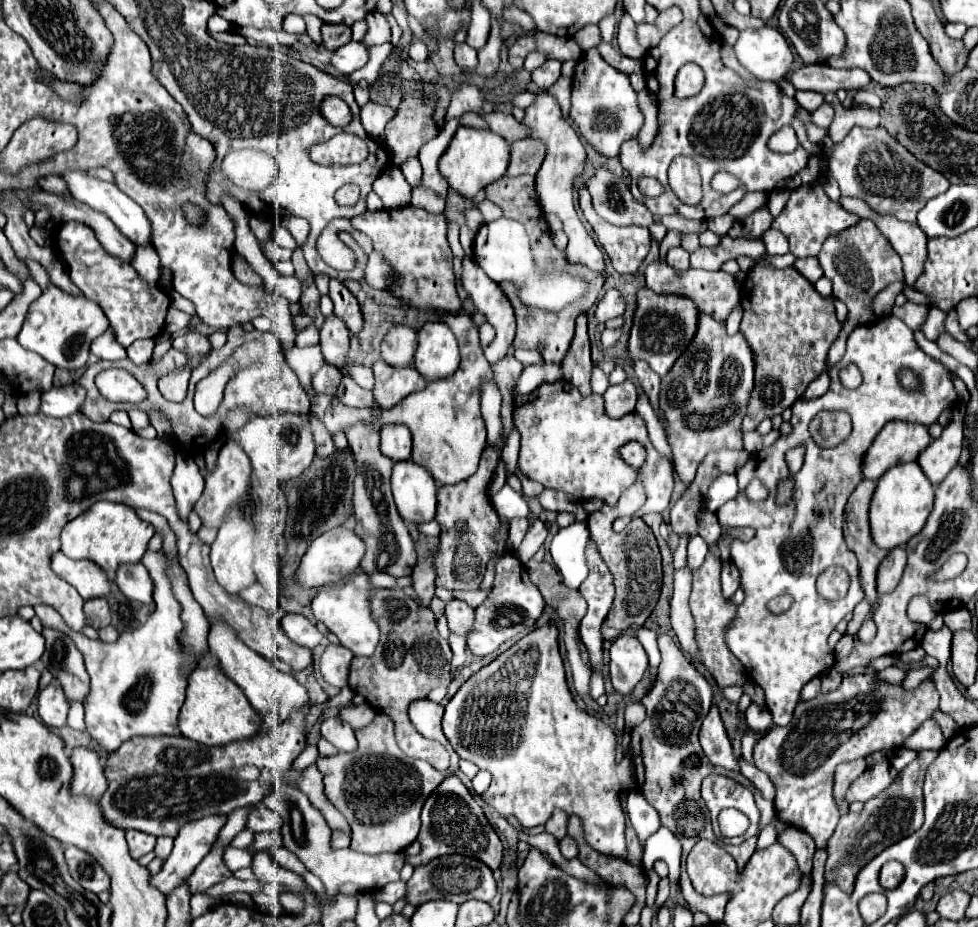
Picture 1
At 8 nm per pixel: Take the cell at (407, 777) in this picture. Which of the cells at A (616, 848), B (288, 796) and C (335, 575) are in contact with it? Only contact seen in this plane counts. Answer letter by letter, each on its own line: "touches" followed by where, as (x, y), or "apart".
A: touches (442, 728)
B: touches (373, 854)
C: apart

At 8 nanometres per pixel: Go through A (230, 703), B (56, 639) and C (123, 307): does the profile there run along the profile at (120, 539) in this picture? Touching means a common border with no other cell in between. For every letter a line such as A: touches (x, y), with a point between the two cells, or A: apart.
A: apart
B: apart
C: apart

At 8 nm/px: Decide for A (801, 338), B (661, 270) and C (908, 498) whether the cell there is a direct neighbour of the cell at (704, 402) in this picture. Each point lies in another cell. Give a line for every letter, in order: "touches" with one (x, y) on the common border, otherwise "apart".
A: touches (754, 370)
B: touches (711, 315)
C: apart

